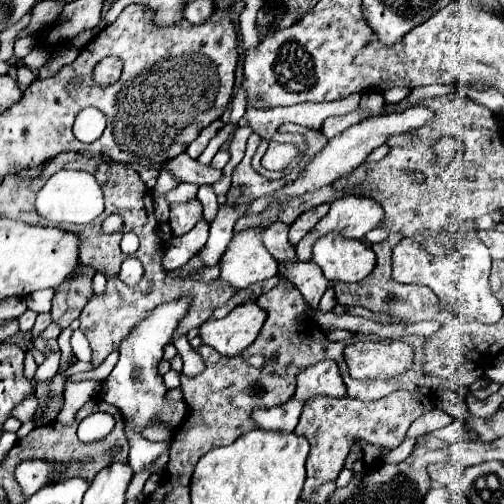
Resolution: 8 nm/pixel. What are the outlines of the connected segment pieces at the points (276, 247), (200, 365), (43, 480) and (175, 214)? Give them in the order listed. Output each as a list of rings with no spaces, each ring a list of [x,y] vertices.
[[[275,222],[271,228],[267,228],[267,230],[263,232],[263,244],[265,244],[265,248],[267,248],[277,260],[295,262],[295,248],[289,244],[287,232],[289,232],[289,226],[287,226],[287,224]]]
[[[186,335],[179,337],[173,344],[182,358],[182,373],[185,374],[185,376],[195,376],[205,369],[203,359],[191,347]]]
[[[23,460],[15,470],[15,480],[21,486],[25,498],[31,498],[37,490],[51,484],[51,480],[67,470],[67,464],[47,460]]]
[[[197,198],[187,202],[187,204],[171,206],[171,216],[169,216],[171,234],[173,236],[187,234],[201,216],[203,216],[203,208],[201,208],[201,202]]]

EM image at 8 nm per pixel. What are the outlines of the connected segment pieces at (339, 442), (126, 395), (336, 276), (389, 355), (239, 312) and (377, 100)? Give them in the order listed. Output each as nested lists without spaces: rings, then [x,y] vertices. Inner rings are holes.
[[[395,390],[389,396],[383,396],[381,400],[375,402],[361,402],[353,398],[313,398],[303,406],[301,420],[297,424],[297,434],[305,436],[311,450],[307,456],[307,482],[303,488],[301,500],[305,502],[321,484],[337,480],[339,472],[343,470],[345,458],[351,450],[351,442],[355,440],[365,440],[383,448],[397,448],[413,424],[421,414],[433,410],[435,404],[431,398],[421,396],[421,394],[411,394],[407,390]]]
[[[183,296],[183,298],[175,298],[171,302],[165,302],[161,306],[157,306],[147,318],[143,318],[133,330],[131,334],[121,342],[119,346],[119,362],[113,368],[113,372],[109,374],[109,378],[103,382],[103,390],[101,396],[105,402],[117,406],[129,420],[135,422],[135,430],[141,432],[153,418],[161,418],[163,422],[169,422],[171,428],[177,428],[185,416],[187,416],[187,404],[181,402],[169,402],[165,398],[165,384],[161,374],[157,372],[157,364],[163,358],[163,348],[171,342],[173,332],[177,330],[179,322],[185,318],[187,310],[191,306],[191,298]]]
[[[327,234],[313,246],[313,262],[321,266],[323,276],[329,282],[359,282],[375,268],[375,254],[361,240],[347,240],[339,234]]]
[[[357,342],[345,348],[345,360],[349,366],[349,374],[357,380],[371,378],[397,378],[405,374],[413,366],[413,348],[407,342]]]
[[[245,302],[221,320],[203,322],[201,324],[203,344],[215,348],[223,356],[235,356],[243,352],[259,336],[265,318],[267,312],[261,310],[257,302]]]
[[[367,92],[361,96],[361,102],[359,102],[359,108],[365,110],[369,116],[379,116],[383,112],[383,106],[385,106],[385,100],[381,92]]]

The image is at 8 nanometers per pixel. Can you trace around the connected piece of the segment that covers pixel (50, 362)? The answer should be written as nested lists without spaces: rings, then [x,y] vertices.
[[[54,352],[46,356],[43,364],[39,365],[35,372],[34,378],[36,382],[51,380],[57,374],[60,357],[60,352]]]

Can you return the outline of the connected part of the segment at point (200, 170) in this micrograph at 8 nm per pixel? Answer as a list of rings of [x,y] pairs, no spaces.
[[[185,152],[179,154],[179,158],[171,158],[171,162],[163,164],[163,170],[167,170],[177,182],[213,184],[221,178],[221,170],[213,170],[207,166],[197,164],[197,160],[191,160]]]

